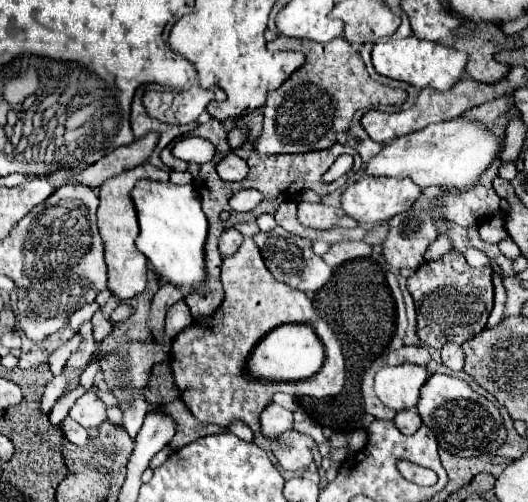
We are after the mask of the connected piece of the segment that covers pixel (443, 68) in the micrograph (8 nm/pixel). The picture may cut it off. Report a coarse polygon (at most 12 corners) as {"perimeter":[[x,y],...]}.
{"perimeter":[[413,35],[373,47],[379,75],[451,89],[467,53]]}

